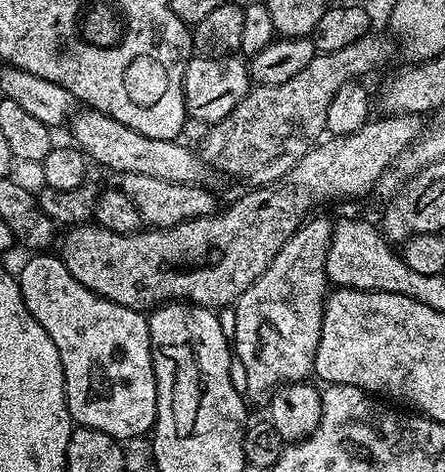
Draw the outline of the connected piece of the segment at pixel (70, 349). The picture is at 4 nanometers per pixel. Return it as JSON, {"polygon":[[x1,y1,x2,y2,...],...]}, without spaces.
{"polygon":[[47,255,28,256,31,258,24,263,23,270,18,270,17,280,19,282,21,295,25,299,25,307,29,307,29,311,33,315,33,319,37,319,37,323,41,323,41,327,45,327,45,331,49,335,49,339,53,339,53,347,57,347,57,355,61,355,63,382,67,388,67,410,71,412,72,422,74,422,76,426,84,429,105,431,105,435,114,437,123,443,127,443,127,440,129,440,130,437,139,437,142,433,150,434,155,428,155,422,160,416,160,413,159,385,155,382,155,361,151,358,151,353,153,354,153,346,151,344,151,336,149,335,149,327,147,326,147,317,144,316,140,310,130,309,129,307,121,307,109,299,98,297,91,289,87,289,81,283,77,283,77,279,73,279,73,275,65,267,65,263,58,256,43,256]]}

